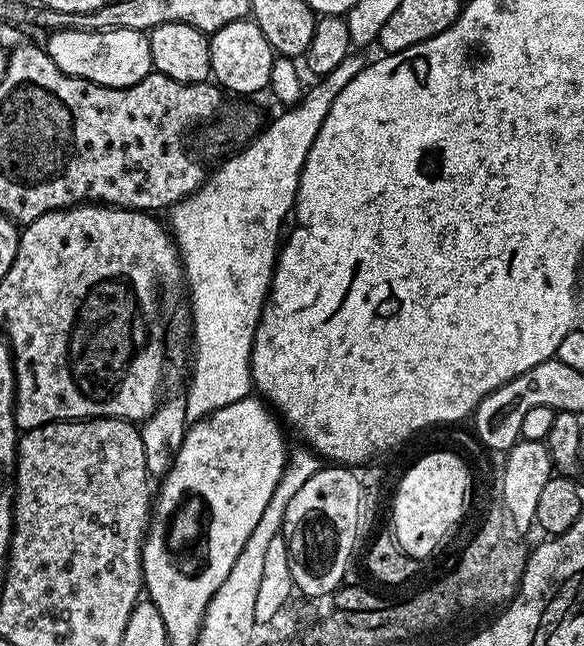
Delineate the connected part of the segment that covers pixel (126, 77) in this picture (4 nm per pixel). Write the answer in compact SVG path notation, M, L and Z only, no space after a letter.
M62 29L47 37L48 57L71 76L101 84L107 88L129 88L153 71L152 55L148 36L138 30L106 30L87 32L86 30Z

